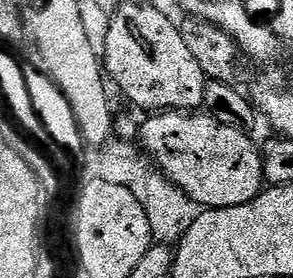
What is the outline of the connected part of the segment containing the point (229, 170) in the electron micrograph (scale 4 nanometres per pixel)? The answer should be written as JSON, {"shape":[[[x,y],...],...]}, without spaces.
{"shape":[[[168,111],[150,115],[146,120],[149,121],[146,124],[142,123],[139,128],[140,147],[144,149],[148,159],[156,165],[162,176],[175,187],[185,191],[204,209],[243,206],[254,200],[266,187],[263,152],[258,145],[257,148],[253,145],[254,137],[250,133],[231,130],[231,126],[223,126],[207,114]]]}

